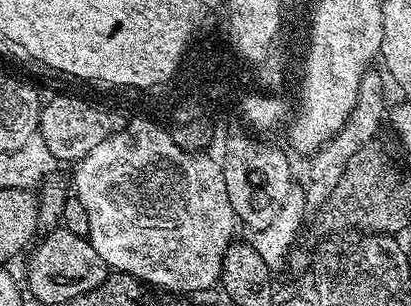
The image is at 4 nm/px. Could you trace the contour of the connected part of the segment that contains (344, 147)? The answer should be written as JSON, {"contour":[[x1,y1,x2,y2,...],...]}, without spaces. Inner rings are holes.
{"contour":[[376,69,368,70,361,78,356,105,353,106,352,113,349,114,348,121,342,126,340,133,329,139,311,158,312,165,306,175,309,181,306,185,306,195,315,205,324,203,331,196,332,189,335,188,337,181,340,181,340,176,344,173,349,158,357,150,369,146,375,140,373,138,379,131,381,123,384,123,388,102,386,103,384,99,383,74,376,71]]}

